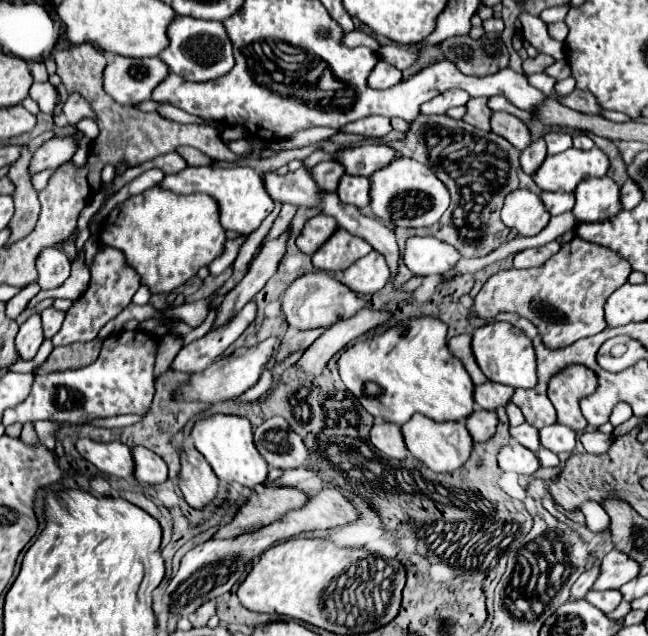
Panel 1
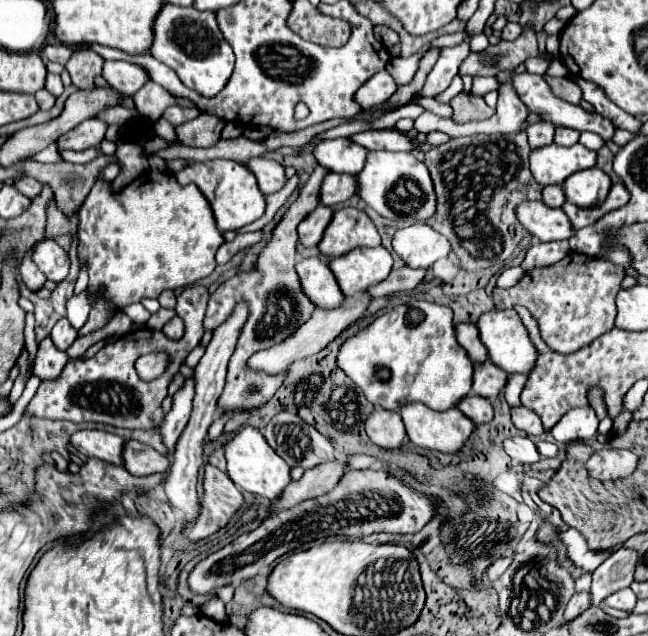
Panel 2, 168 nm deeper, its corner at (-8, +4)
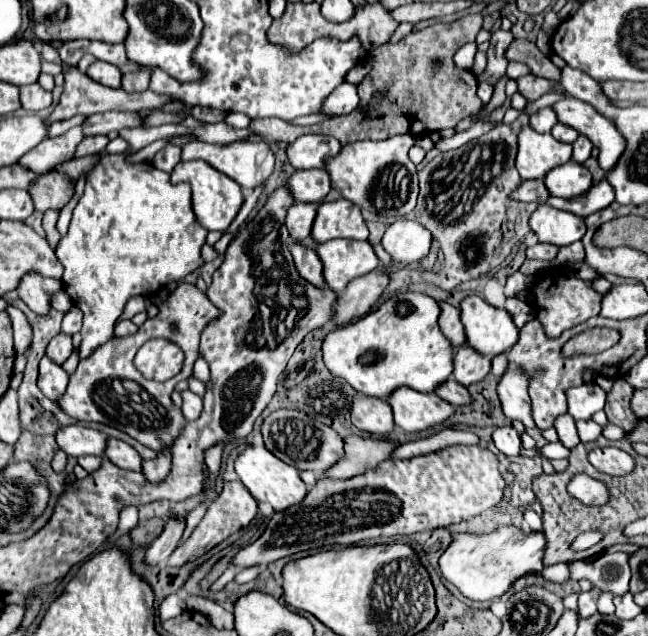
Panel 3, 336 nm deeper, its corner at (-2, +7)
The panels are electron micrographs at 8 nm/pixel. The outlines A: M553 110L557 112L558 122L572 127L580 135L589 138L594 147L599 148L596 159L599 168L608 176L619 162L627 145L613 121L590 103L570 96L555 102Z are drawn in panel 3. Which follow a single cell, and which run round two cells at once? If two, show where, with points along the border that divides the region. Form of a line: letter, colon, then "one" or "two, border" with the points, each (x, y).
A: one

